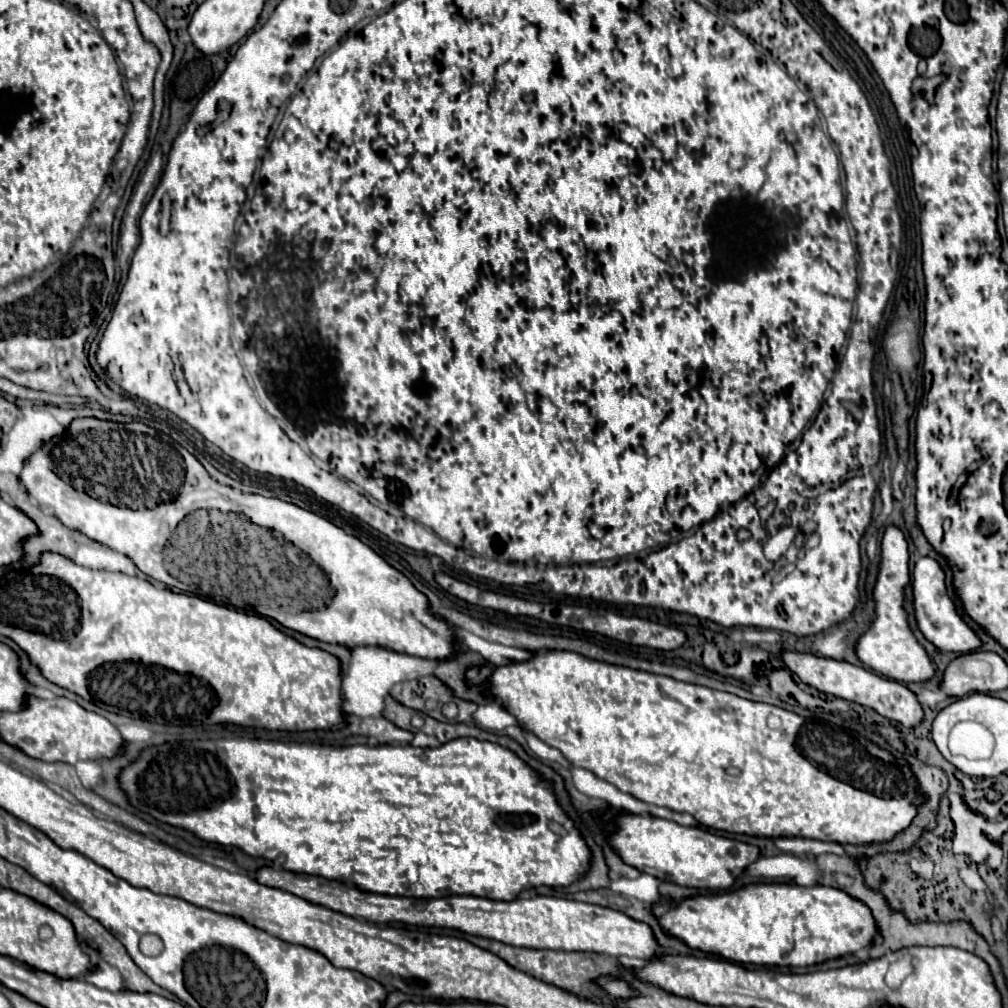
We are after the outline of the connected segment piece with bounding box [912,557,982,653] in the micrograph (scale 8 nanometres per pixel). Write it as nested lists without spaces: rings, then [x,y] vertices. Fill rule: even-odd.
[[[920,557],[916,567],[914,567],[914,611],[916,611],[916,621],[924,637],[934,643],[942,651],[954,651],[954,653],[970,653],[982,645],[980,637],[974,633],[974,629],[960,617],[956,611],[954,601],[948,597],[946,591],[946,573],[940,567],[940,563],[932,557]]]

